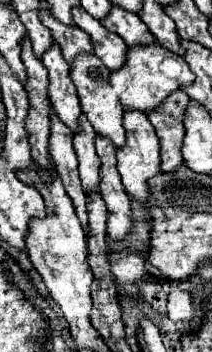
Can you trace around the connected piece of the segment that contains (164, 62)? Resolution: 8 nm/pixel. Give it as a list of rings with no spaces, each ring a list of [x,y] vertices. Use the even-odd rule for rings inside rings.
[[[134,45],[126,51],[126,65],[114,73],[110,73],[110,83],[118,93],[120,101],[128,109],[138,109],[148,113],[158,103],[162,103],[172,91],[180,89],[182,85],[190,85],[194,81],[194,73],[186,65],[184,57],[170,53],[162,45]]]

